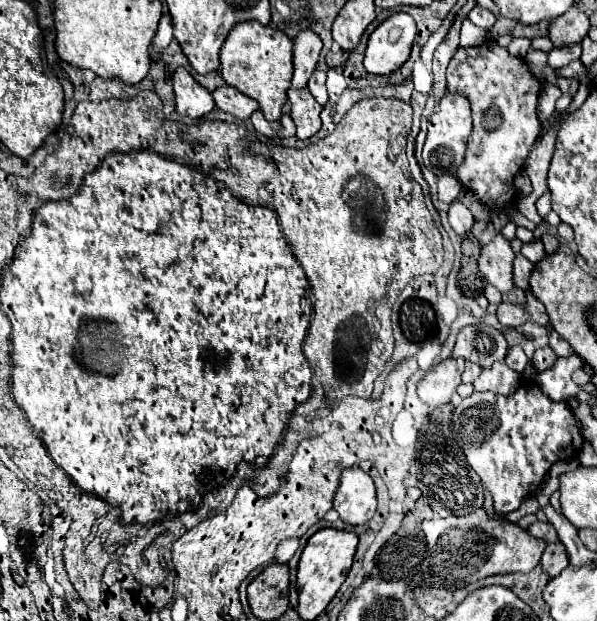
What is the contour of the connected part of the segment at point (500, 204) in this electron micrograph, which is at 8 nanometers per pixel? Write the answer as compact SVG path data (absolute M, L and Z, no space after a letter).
M492 38L480 46L460 46L450 60L446 78L448 92L462 94L470 102L474 120L474 132L468 138L466 156L456 178L464 188L472 190L482 204L492 210L504 210L516 200L514 176L522 170L528 152L542 134L536 116L542 82L530 74L522 58L512 56Z

